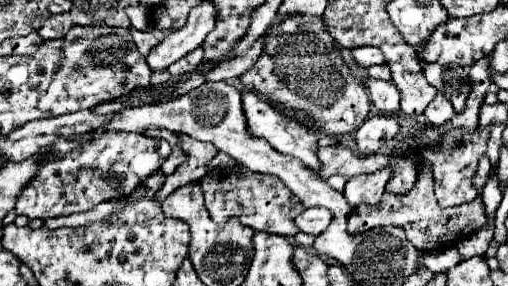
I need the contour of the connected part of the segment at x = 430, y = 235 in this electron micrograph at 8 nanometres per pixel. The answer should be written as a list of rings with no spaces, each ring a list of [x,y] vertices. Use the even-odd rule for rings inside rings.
[[[485,155],[478,164],[477,172],[473,177],[473,185],[479,190],[477,200],[471,204],[463,204],[457,208],[439,208],[435,194],[433,194],[433,176],[431,176],[431,166],[421,166],[417,186],[406,195],[395,195],[391,192],[385,192],[379,204],[370,206],[362,204],[355,208],[349,216],[349,232],[351,234],[363,234],[371,228],[393,224],[401,226],[407,234],[407,240],[419,250],[419,252],[437,252],[447,248],[447,244],[457,244],[459,240],[471,236],[475,230],[483,228],[487,222],[485,216],[485,206],[483,206],[482,189],[487,182],[491,164]]]

